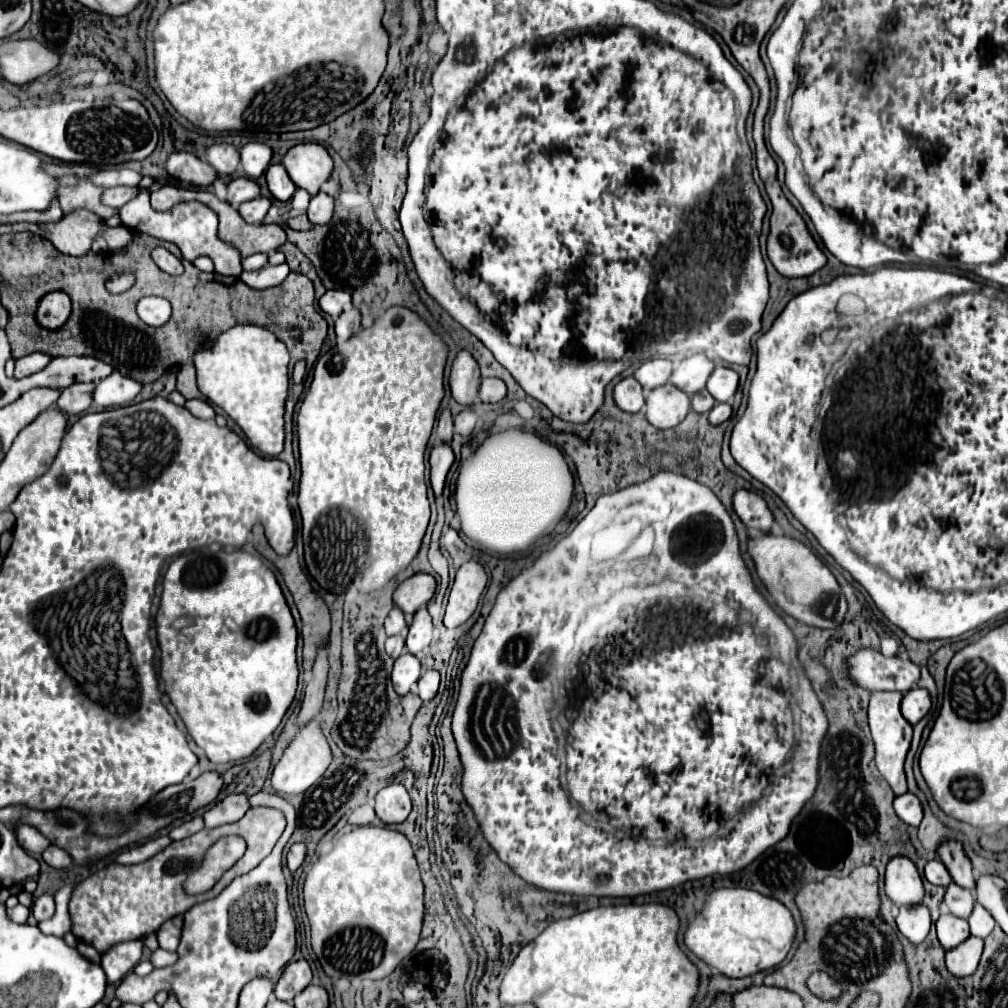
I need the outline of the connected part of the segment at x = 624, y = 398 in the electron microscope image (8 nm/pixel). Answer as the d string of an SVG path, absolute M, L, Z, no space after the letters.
M625 378L615 386L615 402L625 412L639 412L645 406L643 388L635 378Z

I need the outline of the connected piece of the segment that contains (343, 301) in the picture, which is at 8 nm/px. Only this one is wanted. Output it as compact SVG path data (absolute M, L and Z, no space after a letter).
M327 290L319 300L321 310L333 318L337 318L343 312L343 308L349 304L351 304L351 296L343 290Z

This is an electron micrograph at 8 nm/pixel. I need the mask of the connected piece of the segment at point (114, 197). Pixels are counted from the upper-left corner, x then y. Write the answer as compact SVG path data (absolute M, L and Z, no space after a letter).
M115 186L115 188L107 188L103 192L103 204L113 206L113 208L121 208L123 204L127 204L129 200L133 200L139 194L139 186Z

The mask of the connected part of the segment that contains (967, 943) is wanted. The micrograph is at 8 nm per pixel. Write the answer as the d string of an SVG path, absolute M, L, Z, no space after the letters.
M969 936L967 940L963 940L959 946L951 948L945 954L949 972L953 972L953 976L961 978L961 976L971 976L979 964L983 952L983 940L977 936Z

